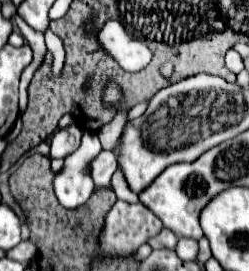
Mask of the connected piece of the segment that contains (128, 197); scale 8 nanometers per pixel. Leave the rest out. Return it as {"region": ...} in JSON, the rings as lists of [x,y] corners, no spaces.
{"region":[[[121,169],[115,171],[115,175],[113,175],[113,179],[111,179],[111,187],[113,187],[117,199],[129,201],[129,203],[137,203],[137,201],[139,201],[137,193],[133,193],[133,191],[129,189],[129,183],[127,183],[127,179],[123,177],[123,171],[121,171]]]}

